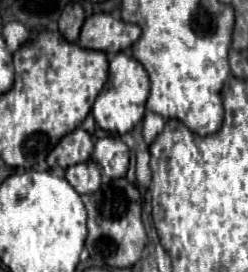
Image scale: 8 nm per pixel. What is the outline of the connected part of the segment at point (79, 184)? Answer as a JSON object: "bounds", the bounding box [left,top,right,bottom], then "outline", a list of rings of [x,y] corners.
{"bounds":[65,161,101,195],"outline":[[[93,161],[77,163],[65,171],[65,179],[73,185],[73,189],[77,189],[79,195],[89,195],[95,193],[101,185],[101,169]]]}

